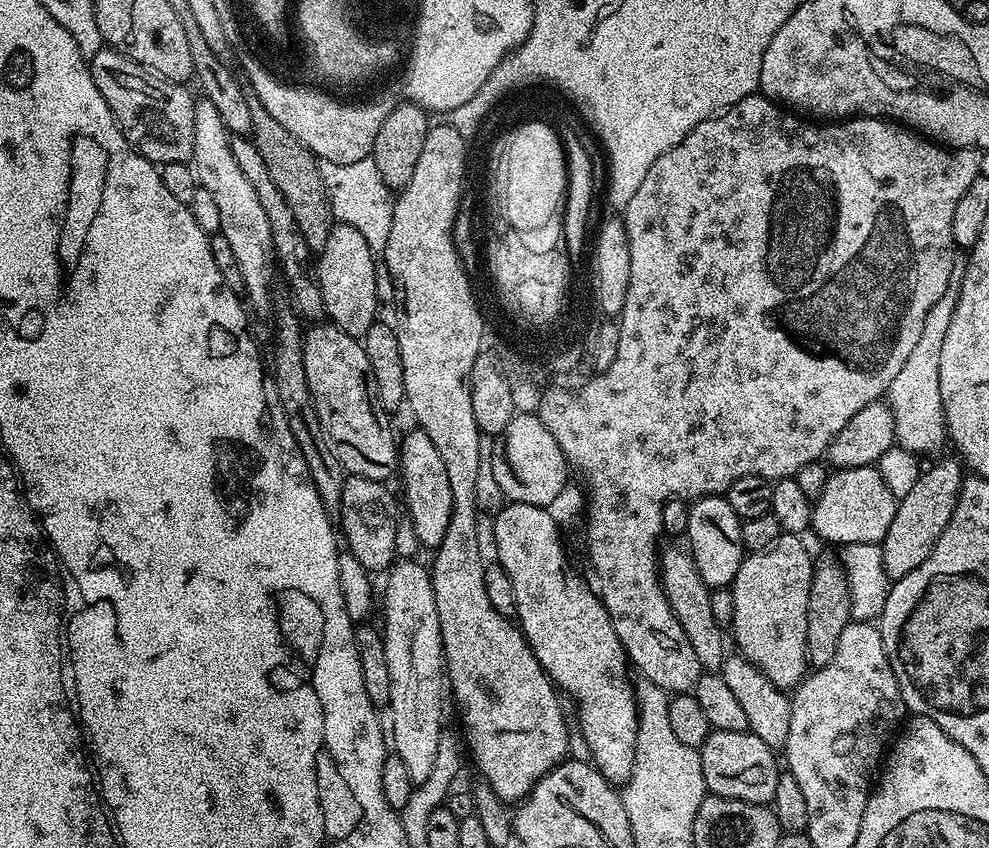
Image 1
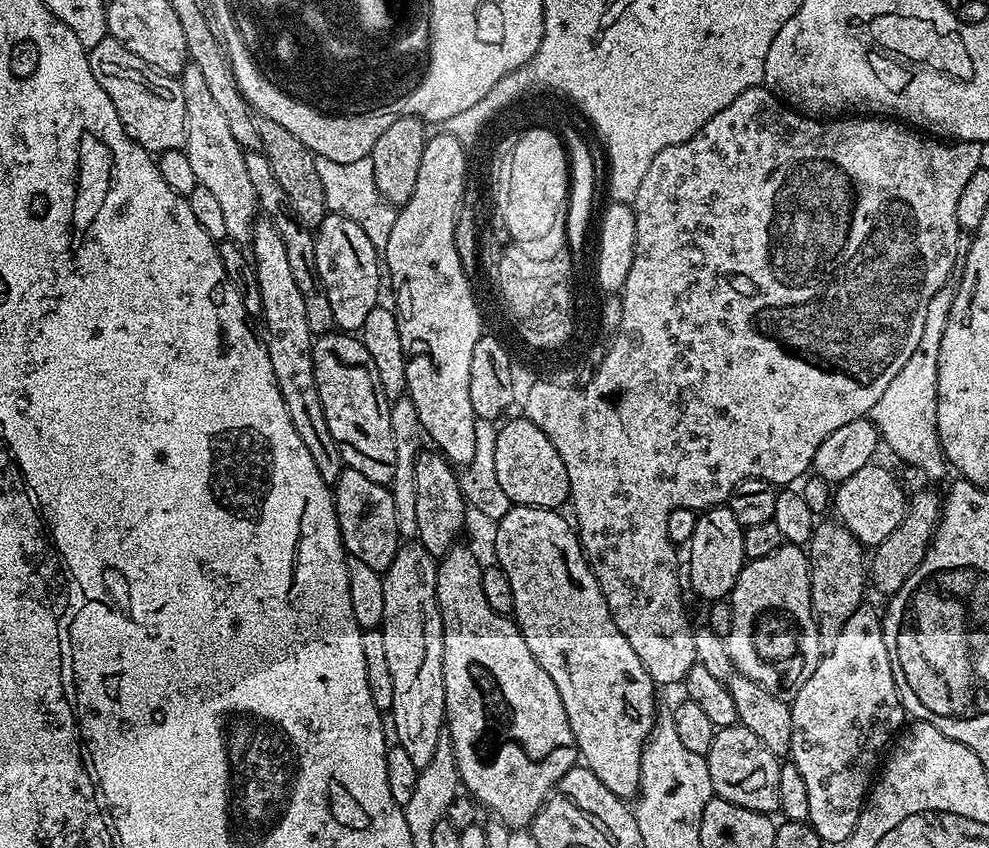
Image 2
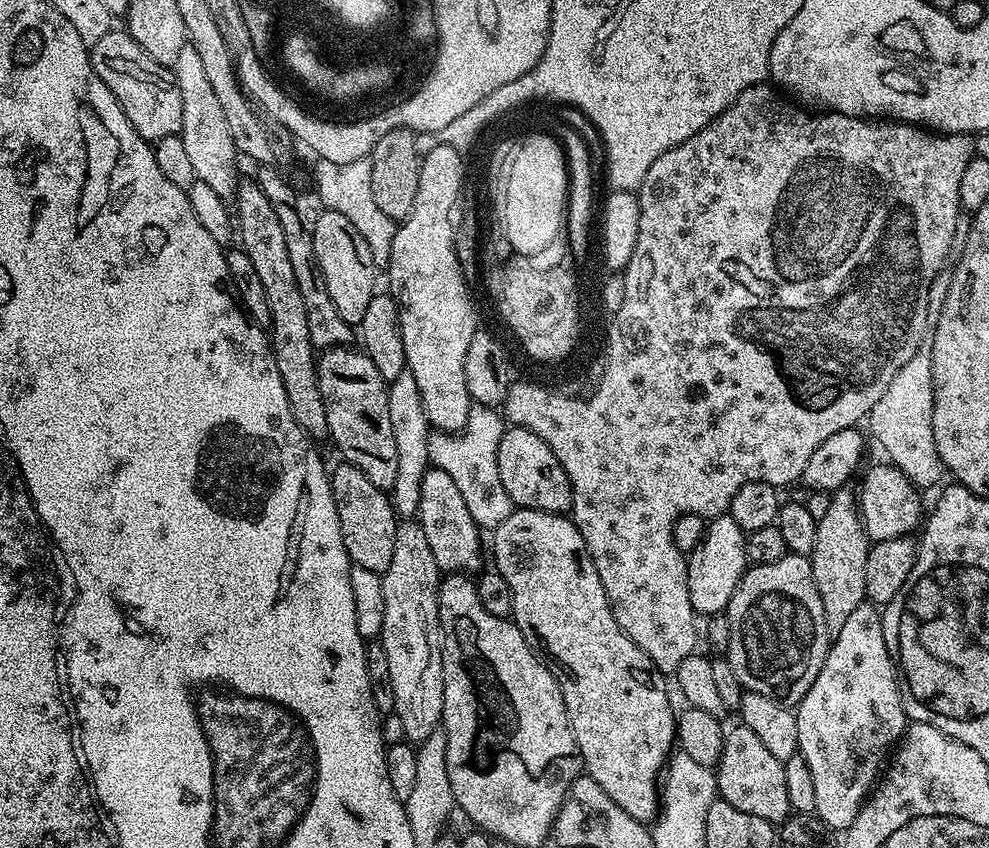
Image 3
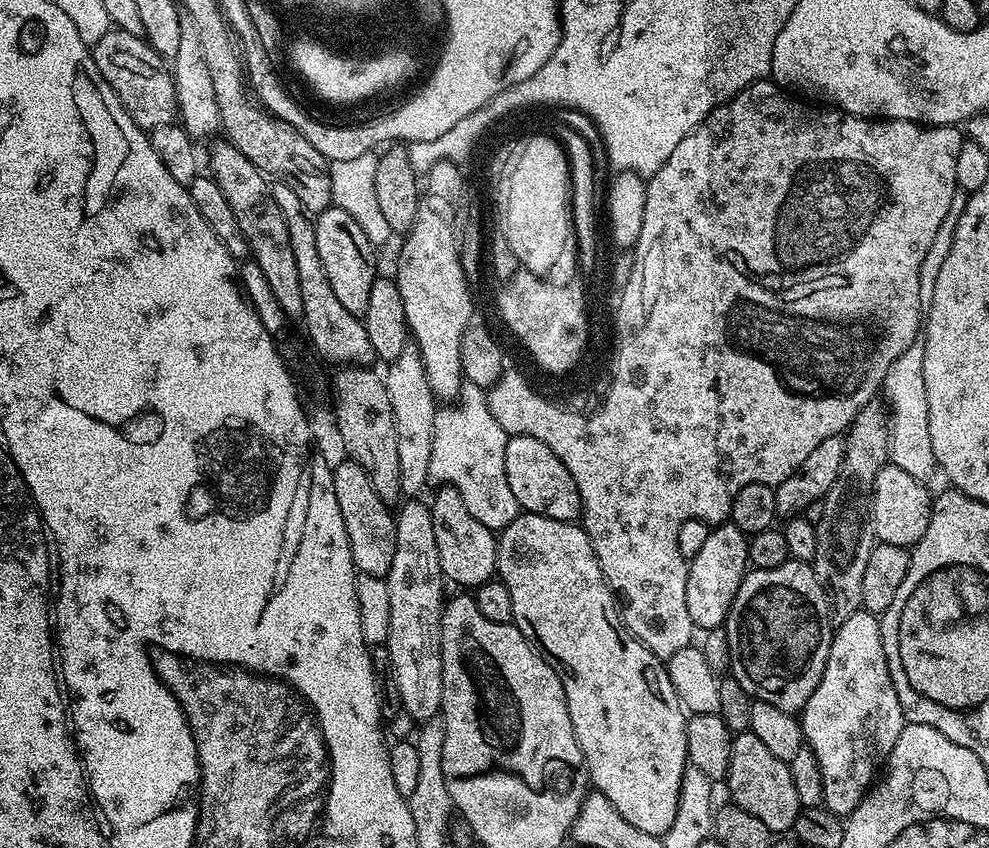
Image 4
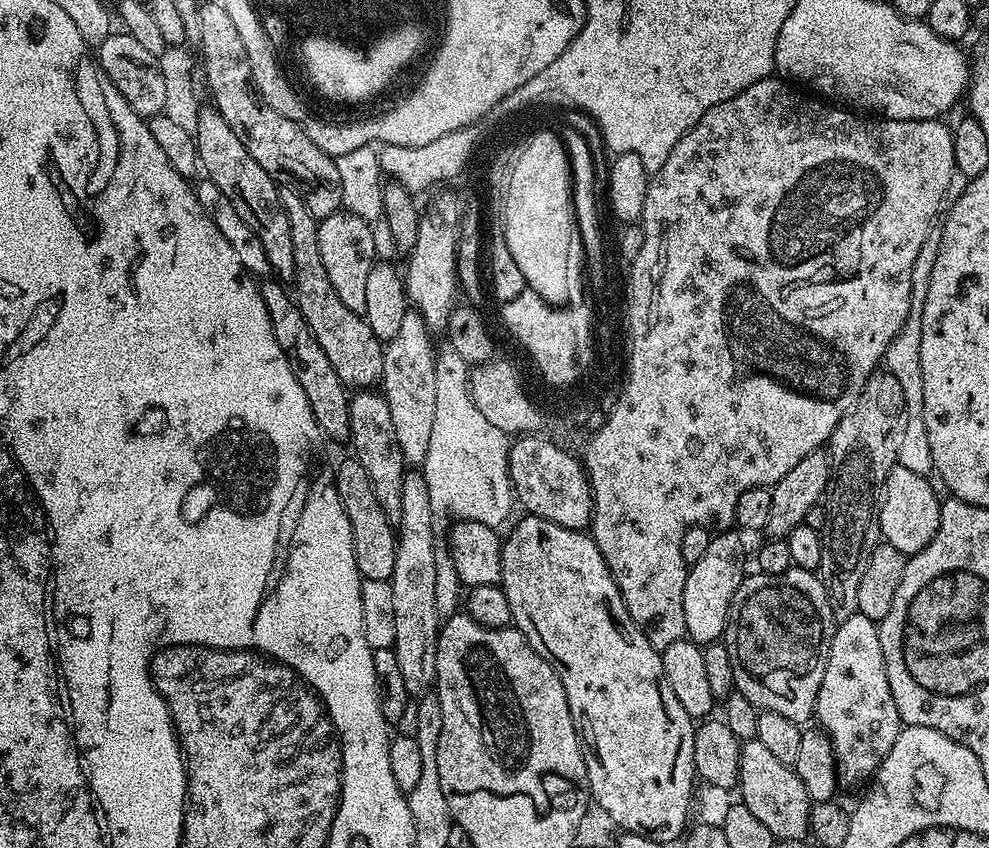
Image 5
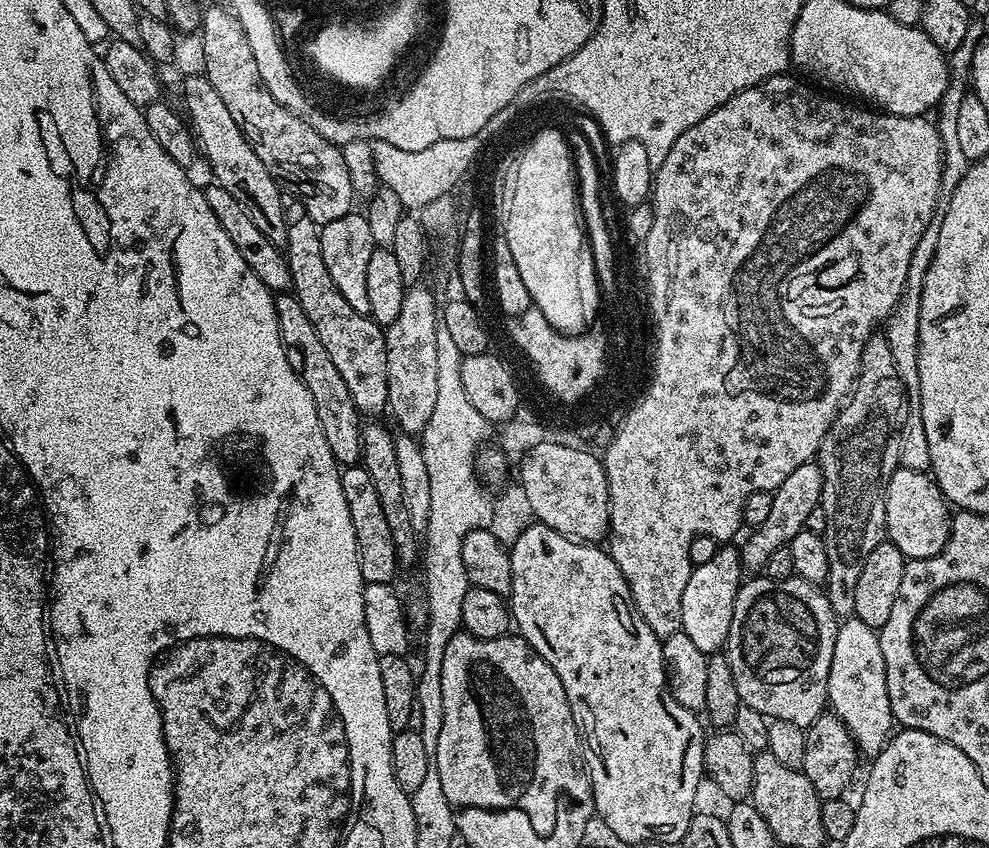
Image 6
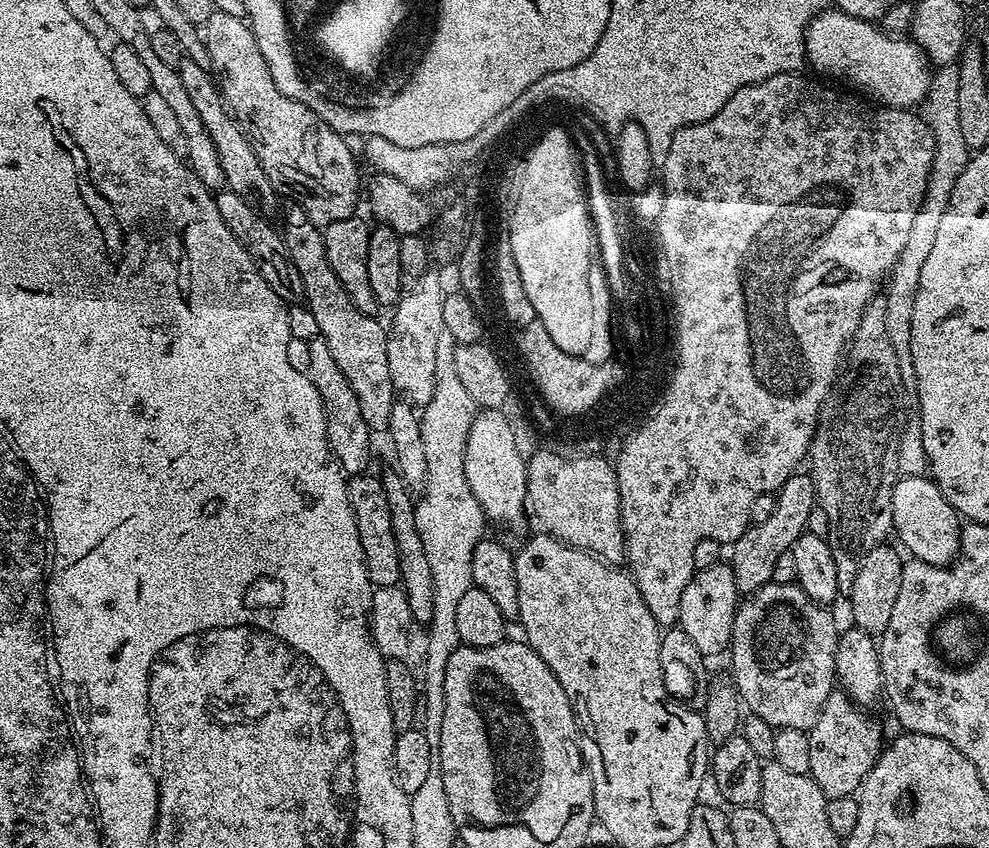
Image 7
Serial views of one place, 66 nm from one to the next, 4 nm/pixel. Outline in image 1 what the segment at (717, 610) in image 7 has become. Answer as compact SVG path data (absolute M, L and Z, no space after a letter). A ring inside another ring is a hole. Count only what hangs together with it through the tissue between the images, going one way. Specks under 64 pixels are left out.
M723 495L702 496L691 501L688 513L690 522L686 533L687 547L702 582L709 589L729 587L746 555L740 529L742 521L738 514L734 514L734 510L730 510L730 502Z

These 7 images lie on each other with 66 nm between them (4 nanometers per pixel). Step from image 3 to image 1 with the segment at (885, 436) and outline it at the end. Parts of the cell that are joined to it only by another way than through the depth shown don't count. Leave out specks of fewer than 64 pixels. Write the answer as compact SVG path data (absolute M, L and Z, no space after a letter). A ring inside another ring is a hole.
M935 345L933 347L932 353L924 353L923 349L917 349L913 353L910 354L910 363L908 363L906 366L902 366L902 370L898 370L898 375L894 378L894 382L890 382L890 386L888 387L887 393L886 393L886 400L887 403L890 405L895 418L896 418L896 444L899 445L899 447L905 448L906 450L910 450L915 456L919 456L921 458L927 458L927 456L935 457L937 454L935 452L940 452L944 448L946 448L946 441L948 440L948 427L946 426L946 422L944 421L944 407L942 406L942 390L938 386L938 366L936 365L937 362L939 362L942 359L942 348L940 345Z

